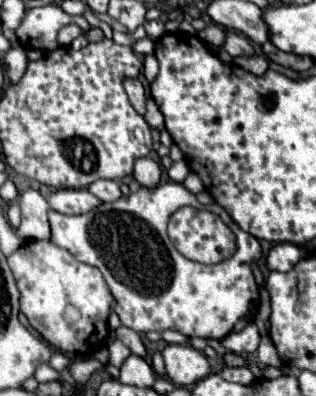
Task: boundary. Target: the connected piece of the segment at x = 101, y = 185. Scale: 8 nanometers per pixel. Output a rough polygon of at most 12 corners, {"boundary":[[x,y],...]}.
{"boundary":[[108,179],[94,181],[88,187],[100,201],[122,197],[120,185]]}

